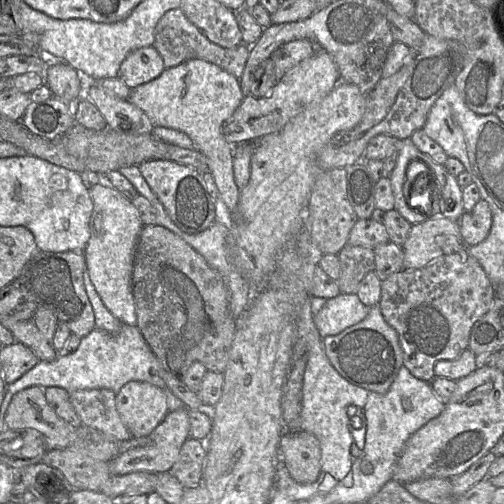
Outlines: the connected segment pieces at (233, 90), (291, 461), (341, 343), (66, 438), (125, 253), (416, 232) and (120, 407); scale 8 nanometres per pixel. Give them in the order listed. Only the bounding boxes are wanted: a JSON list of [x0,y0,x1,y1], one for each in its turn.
[[128,59,246,216],[280,431,322,484],[323,305,403,394],[5,386,75,449],[84,181,144,326],[402,217,463,269],[116,381,169,438]]

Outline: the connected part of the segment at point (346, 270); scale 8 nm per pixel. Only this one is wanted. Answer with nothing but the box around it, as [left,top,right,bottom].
[337,243,375,294]

